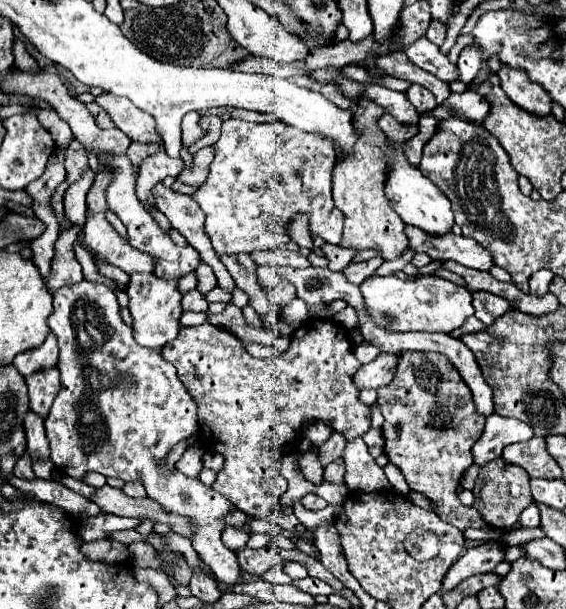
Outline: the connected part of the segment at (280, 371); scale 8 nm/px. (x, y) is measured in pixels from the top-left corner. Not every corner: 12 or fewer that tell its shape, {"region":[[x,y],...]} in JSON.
{"region":[[334,321],[250,357],[210,323],[162,355],[198,405],[212,487],[270,517],[274,447],[326,419],[370,429],[362,363]]}

